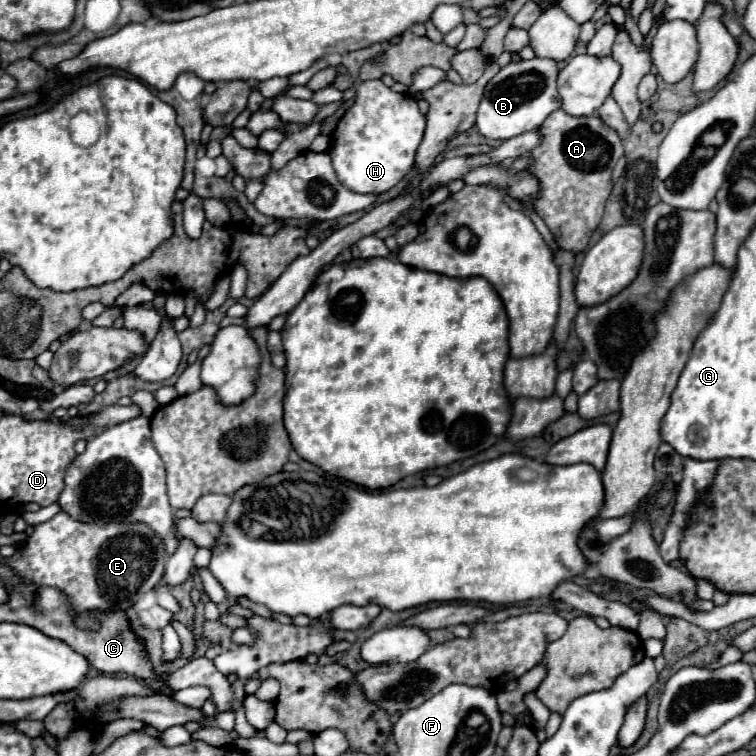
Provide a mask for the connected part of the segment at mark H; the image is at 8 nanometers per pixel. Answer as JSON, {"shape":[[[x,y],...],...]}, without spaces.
{"shape":[[[365,80],[357,86],[357,96],[353,106],[343,114],[337,122],[329,146],[329,154],[333,158],[333,168],[337,172],[339,182],[359,194],[383,194],[403,180],[407,172],[415,166],[415,152],[423,140],[425,132],[425,116],[417,108],[417,100],[407,98],[407,94],[397,94],[387,88],[381,80]]]}

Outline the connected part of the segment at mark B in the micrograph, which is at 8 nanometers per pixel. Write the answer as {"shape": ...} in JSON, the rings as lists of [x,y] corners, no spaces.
{"shape":[[[547,58],[519,60],[501,68],[499,74],[495,74],[485,88],[475,120],[477,132],[489,140],[507,140],[523,132],[537,130],[551,112],[561,108],[555,86],[557,74],[559,74],[557,62]]]}

